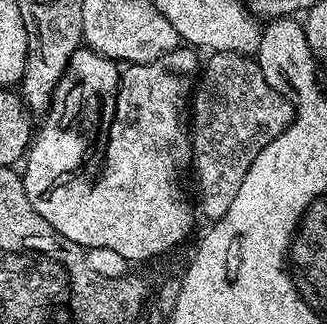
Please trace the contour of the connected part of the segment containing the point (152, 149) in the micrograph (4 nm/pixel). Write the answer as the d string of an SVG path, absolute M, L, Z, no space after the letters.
M180 45L152 63L129 63L127 83L133 87L131 91L141 95L141 133L129 133L129 139L123 139L123 133L119 133L119 139L113 139L117 151L113 155L109 155L109 149L101 153L105 165L97 171L95 159L95 167L87 169L81 177L85 183L69 183L51 195L47 189L43 193L43 187L47 187L43 179L49 179L45 171L59 171L63 143L73 137L73 133L69 129L69 133L57 141L47 141L47 131L37 131L22 164L21 178L33 209L37 209L61 237L69 237L69 241L84 249L113 249L132 264L155 259L186 241L196 212L192 200L190 203L179 188L179 170L191 167L191 133L185 116L189 111L189 96L201 74L199 55L198 50Z

